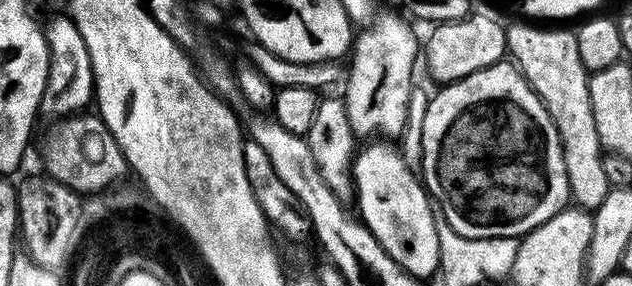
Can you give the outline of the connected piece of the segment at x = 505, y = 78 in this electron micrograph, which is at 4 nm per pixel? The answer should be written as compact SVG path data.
M503 60L496 63L495 66L486 66L485 69L478 70L458 82L443 85L439 90L442 91L430 103L425 103L424 106L420 178L429 193L429 197L436 203L441 217L446 219L448 225L464 238L473 238L475 240L518 240L525 235L531 234L537 226L542 226L549 218L555 218L567 205L570 198L570 181L564 168L562 141L556 132L556 124L552 120L548 108L542 103L536 91L530 87L526 77L518 71L518 67L514 65L513 61Z

